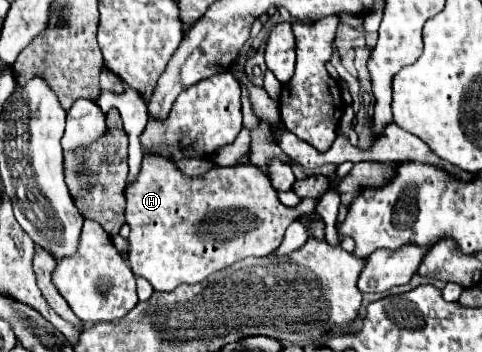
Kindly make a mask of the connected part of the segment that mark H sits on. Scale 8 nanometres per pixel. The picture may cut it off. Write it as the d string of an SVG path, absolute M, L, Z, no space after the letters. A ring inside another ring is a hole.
M143 155L137 179L127 187L125 221L131 227L129 265L135 275L145 277L155 291L173 291L181 283L201 283L211 273L231 267L245 257L265 257L279 247L285 229L299 217L311 215L317 199L301 199L299 207L289 209L279 201L277 191L269 185L269 175L253 165L239 163L233 167L213 167L205 175L189 177L181 173L173 161L163 157Z

